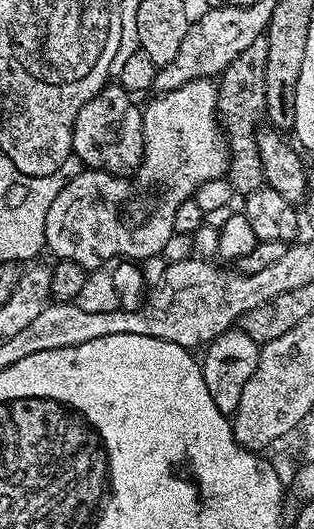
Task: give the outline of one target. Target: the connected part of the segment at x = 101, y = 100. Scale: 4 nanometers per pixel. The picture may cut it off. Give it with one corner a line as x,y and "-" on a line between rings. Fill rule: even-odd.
108,82
103,89
77,114
71,131
72,153
83,148
82,159
87,159
86,167
112,174
131,174
143,161
143,114
140,105
135,105
132,93
126,92
119,83

